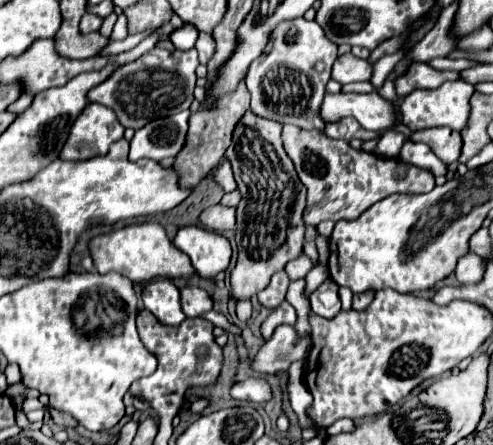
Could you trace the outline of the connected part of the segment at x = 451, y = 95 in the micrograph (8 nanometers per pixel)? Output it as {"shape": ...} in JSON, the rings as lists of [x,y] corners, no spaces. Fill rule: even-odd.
{"shape":[[[446,81],[438,89],[416,89],[410,95],[406,95],[400,105],[404,123],[412,131],[430,129],[430,127],[450,127],[454,131],[462,131],[468,125],[472,93],[474,93],[474,87],[464,81]]]}

